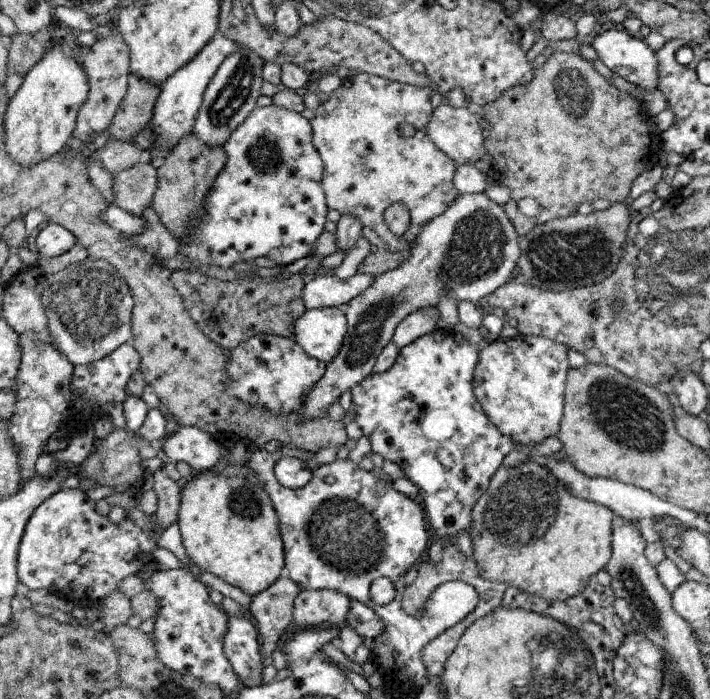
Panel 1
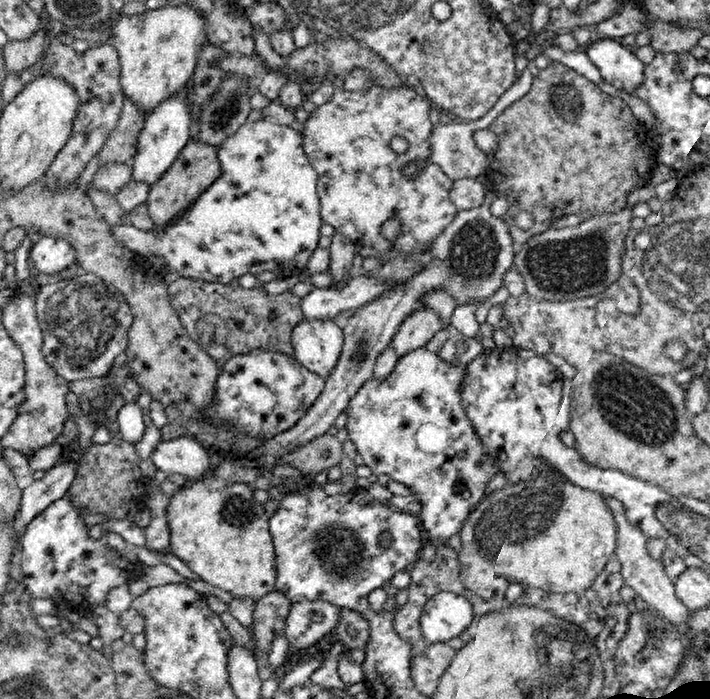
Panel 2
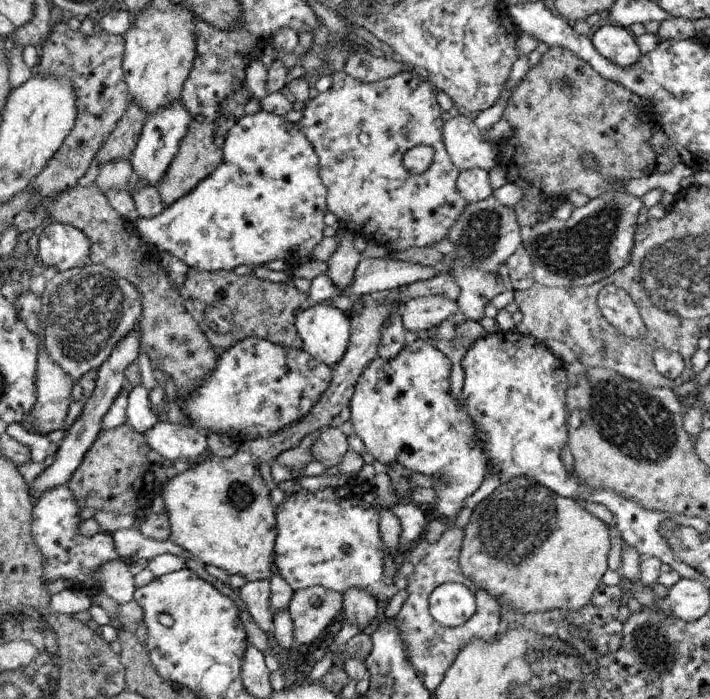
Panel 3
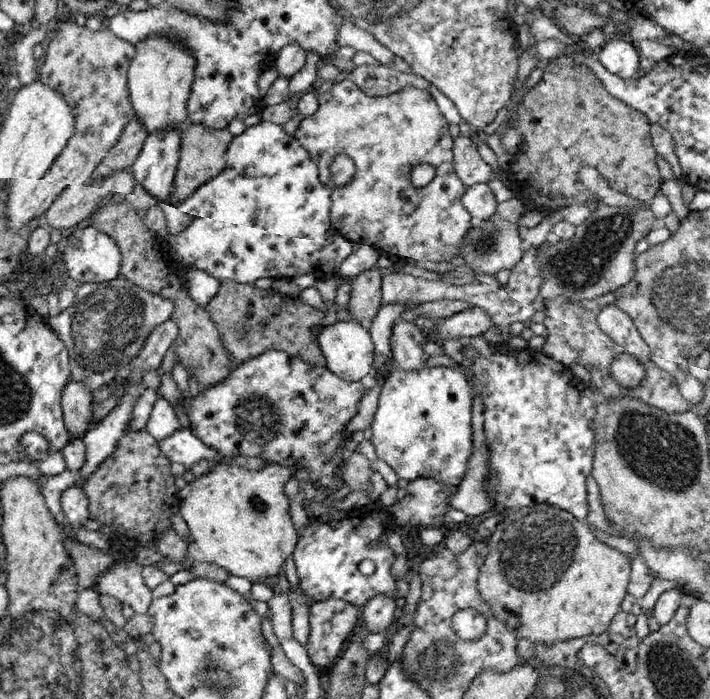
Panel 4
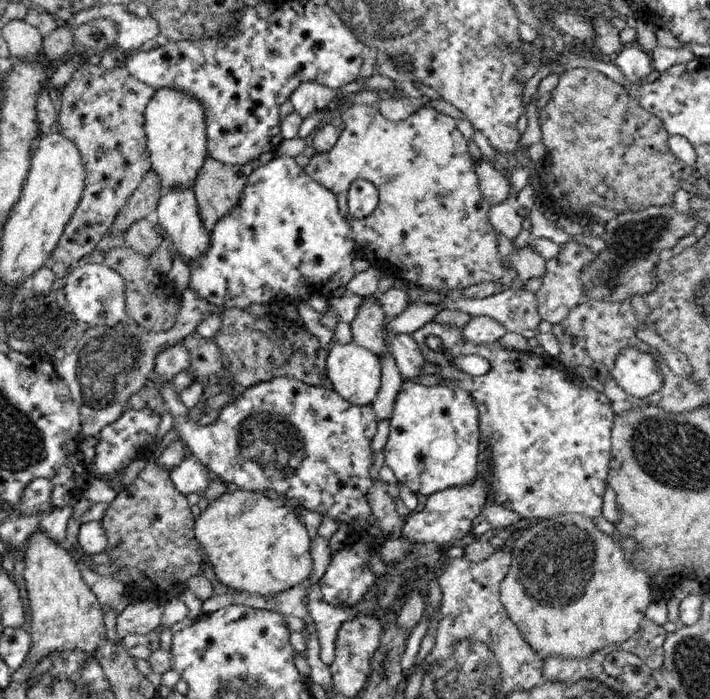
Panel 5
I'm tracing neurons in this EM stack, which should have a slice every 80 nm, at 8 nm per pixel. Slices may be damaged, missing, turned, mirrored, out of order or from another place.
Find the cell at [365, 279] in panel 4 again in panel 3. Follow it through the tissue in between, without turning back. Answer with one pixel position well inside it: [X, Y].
[342, 266]

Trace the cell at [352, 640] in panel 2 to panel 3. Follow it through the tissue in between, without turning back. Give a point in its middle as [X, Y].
[361, 605]

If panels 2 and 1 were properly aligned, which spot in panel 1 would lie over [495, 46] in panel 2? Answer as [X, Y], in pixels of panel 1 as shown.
[500, 34]

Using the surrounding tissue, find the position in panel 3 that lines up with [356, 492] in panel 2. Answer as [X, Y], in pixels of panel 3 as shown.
[361, 480]

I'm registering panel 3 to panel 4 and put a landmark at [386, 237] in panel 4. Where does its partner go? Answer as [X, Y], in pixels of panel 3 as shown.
[385, 226]

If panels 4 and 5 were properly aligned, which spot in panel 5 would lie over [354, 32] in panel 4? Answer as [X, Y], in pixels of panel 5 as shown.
[367, 58]

